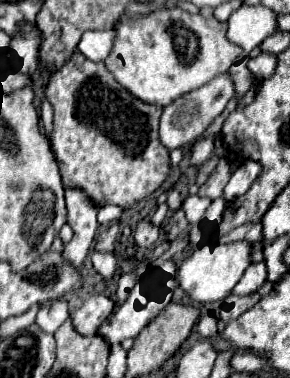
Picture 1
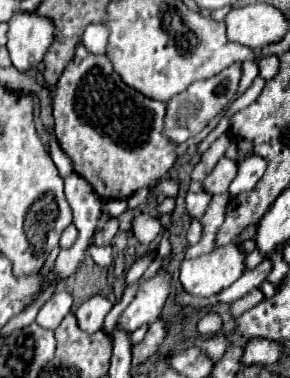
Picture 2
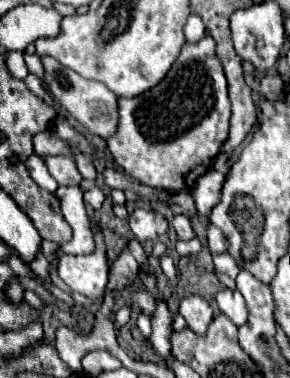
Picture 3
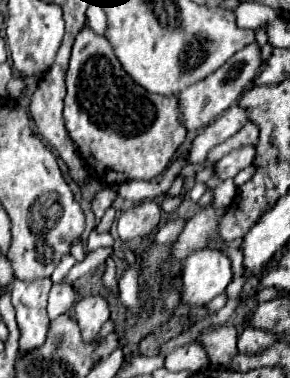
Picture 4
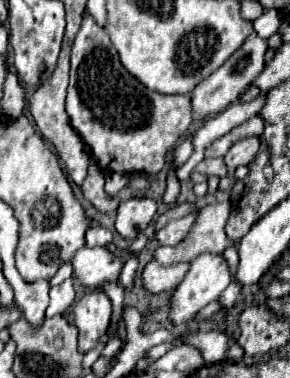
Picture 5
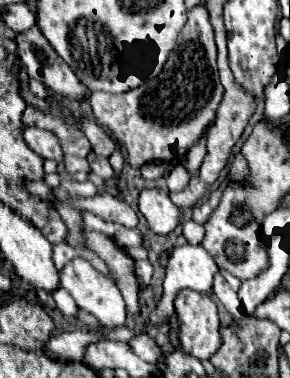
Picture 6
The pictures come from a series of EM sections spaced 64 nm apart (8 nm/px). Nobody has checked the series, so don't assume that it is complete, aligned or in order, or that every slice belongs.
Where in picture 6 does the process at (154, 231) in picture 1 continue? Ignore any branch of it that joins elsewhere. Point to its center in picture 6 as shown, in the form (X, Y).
(160, 213)

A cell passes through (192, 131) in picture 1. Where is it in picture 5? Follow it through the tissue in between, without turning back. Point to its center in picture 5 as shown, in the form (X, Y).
(223, 87)

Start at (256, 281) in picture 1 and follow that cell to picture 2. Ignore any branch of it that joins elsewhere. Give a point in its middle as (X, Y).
(253, 278)

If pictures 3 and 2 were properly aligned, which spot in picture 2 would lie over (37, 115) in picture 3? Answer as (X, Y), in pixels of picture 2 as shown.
(252, 115)

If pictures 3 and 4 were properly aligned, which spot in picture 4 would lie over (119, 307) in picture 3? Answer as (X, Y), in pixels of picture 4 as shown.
(170, 307)

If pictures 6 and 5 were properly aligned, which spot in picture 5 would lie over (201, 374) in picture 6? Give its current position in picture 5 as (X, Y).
(88, 374)

